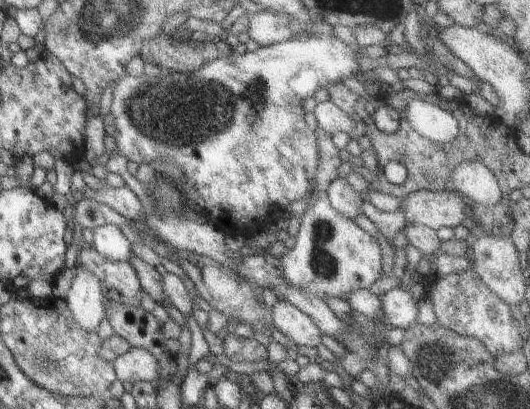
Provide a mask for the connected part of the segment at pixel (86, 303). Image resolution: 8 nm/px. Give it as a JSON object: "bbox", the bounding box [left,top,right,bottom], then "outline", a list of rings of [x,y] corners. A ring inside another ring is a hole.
{"bbox":[61,270,106,332],"outline":[[[86,270],[74,271],[72,282],[61,299],[78,328],[88,332],[97,329],[104,317],[106,305],[98,278],[94,278]]]}

